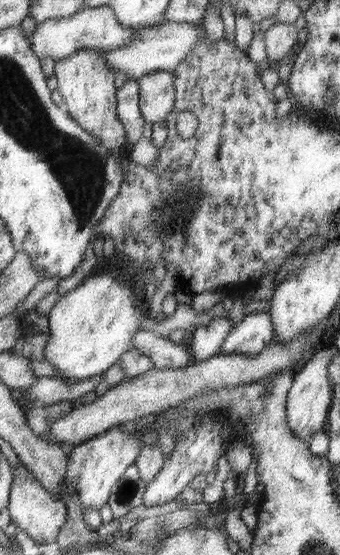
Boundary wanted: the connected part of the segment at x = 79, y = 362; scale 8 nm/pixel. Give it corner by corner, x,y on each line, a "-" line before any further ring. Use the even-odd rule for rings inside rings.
104,273
88,277
78,288
61,295
53,305
49,313
50,339
46,345
46,361
56,366
60,378
90,380
102,376
132,349
132,339
140,329
142,316
148,316
147,305
145,301
134,298
129,283

